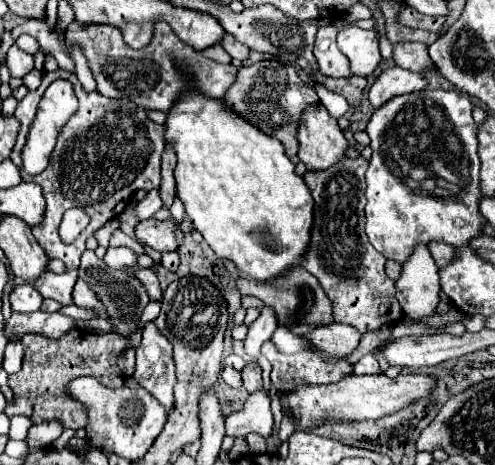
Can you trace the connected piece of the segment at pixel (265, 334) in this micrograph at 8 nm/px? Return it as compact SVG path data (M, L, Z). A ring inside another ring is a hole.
M264 307L260 317L250 325L248 335L244 339L244 349L250 357L260 357L260 347L264 341L268 341L272 337L272 333L278 327L278 319L276 319L276 311L272 307Z

